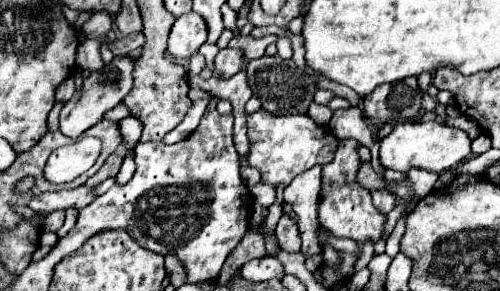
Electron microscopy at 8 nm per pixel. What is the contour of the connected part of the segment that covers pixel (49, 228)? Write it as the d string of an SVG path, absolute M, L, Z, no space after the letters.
M55 210L53 214L47 214L43 220L43 232L57 232L63 226L65 220L65 212L63 210Z

